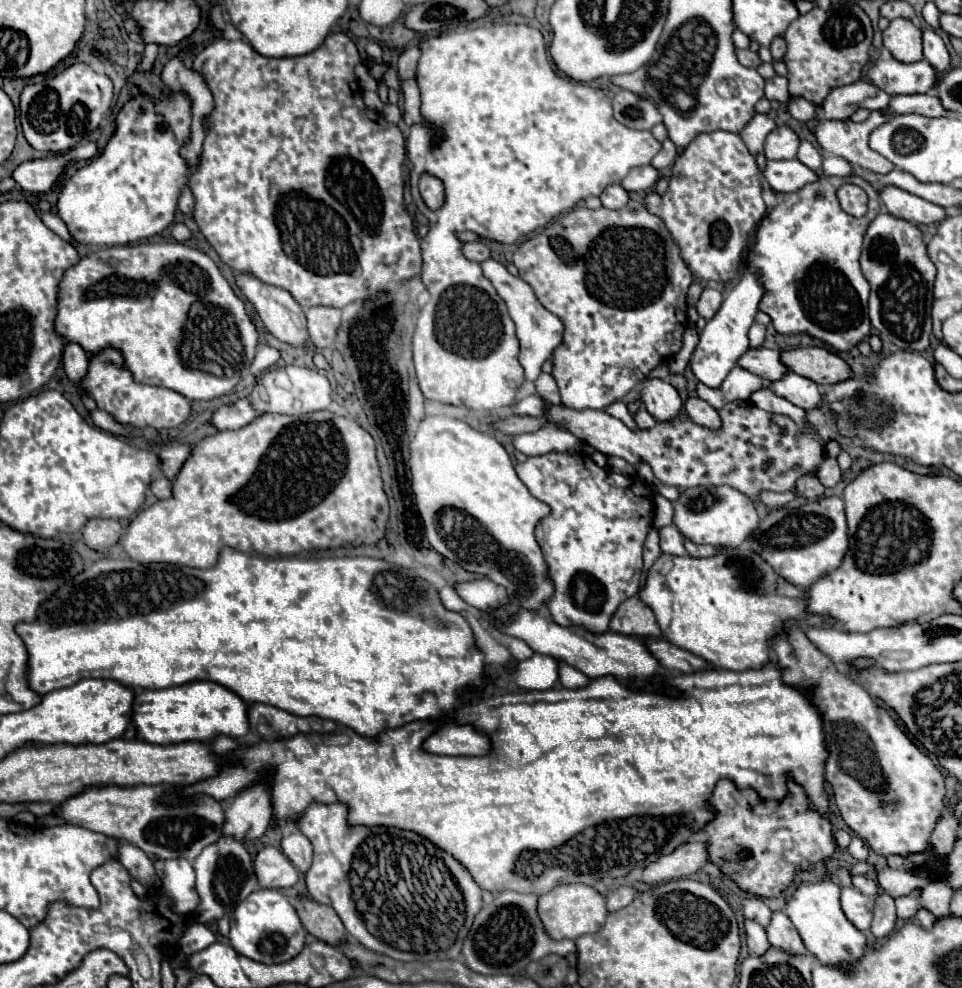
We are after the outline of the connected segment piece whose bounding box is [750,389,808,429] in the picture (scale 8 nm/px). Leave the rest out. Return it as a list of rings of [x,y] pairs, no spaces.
[[[758,389],[758,391],[754,391],[754,393],[750,395],[750,401],[752,401],[756,407],[760,407],[760,409],[764,409],[764,411],[768,411],[768,413],[778,413],[778,415],[788,415],[788,417],[792,417],[802,429],[808,427],[808,423],[806,423],[806,413],[804,413],[800,407],[792,405],[790,401],[784,401],[782,397],[776,397],[770,389]]]

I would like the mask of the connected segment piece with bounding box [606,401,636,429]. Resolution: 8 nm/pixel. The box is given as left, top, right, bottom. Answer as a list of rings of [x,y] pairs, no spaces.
[[[616,401],[616,403],[612,403],[606,411],[608,411],[612,417],[616,417],[616,419],[624,421],[626,425],[632,425],[632,429],[636,429],[636,425],[634,425],[634,421],[632,421],[632,415],[630,415],[630,411],[628,411],[628,407],[626,407],[624,401]]]

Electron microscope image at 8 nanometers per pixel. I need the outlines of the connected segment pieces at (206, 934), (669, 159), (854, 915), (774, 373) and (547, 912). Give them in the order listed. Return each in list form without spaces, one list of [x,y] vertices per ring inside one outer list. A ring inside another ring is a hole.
[[[192,923],[188,927],[188,931],[184,933],[184,937],[180,939],[180,951],[186,955],[194,955],[206,947],[210,947],[212,943],[216,943],[216,935],[214,931],[210,931],[206,925],[202,923]]]
[[[666,139],[666,141],[662,143],[660,153],[652,159],[652,165],[654,165],[656,169],[666,169],[666,167],[670,167],[670,165],[674,163],[676,155],[678,155],[678,147],[676,147],[670,139]]]
[[[844,887],[842,895],[840,895],[840,903],[842,903],[842,911],[848,917],[848,921],[860,929],[866,931],[870,929],[872,923],[872,907],[874,907],[874,899],[862,895],[858,889],[854,887]]]
[[[748,349],[738,363],[742,369],[768,379],[768,381],[776,381],[776,377],[782,377],[784,373],[788,373],[788,369],[784,369],[784,365],[780,365],[780,353],[778,351],[770,351],[770,349]]]
[[[572,883],[572,885],[558,885],[550,893],[542,895],[538,901],[538,913],[544,921],[544,927],[552,939],[578,939],[588,933],[596,933],[604,927],[608,909],[606,897],[590,885]]]

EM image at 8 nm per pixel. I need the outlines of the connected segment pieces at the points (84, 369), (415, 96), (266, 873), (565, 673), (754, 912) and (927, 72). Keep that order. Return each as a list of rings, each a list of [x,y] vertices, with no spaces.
[[[68,343],[64,347],[64,371],[68,375],[68,379],[74,385],[80,385],[80,381],[86,377],[88,373],[88,357],[84,353],[84,349],[76,343]]]
[[[416,79],[402,81],[402,95],[404,95],[404,121],[406,125],[414,125],[422,121],[420,115],[420,89]]]
[[[264,847],[254,859],[254,869],[260,885],[268,889],[292,887],[300,877],[294,863],[276,847]]]
[[[560,661],[560,683],[568,685],[568,689],[580,689],[580,685],[586,685],[586,675],[578,669],[572,669],[570,665],[564,665]]]
[[[746,897],[744,903],[742,903],[742,911],[744,911],[746,919],[758,921],[762,927],[768,925],[768,917],[772,915],[768,905],[760,897]]]
[[[890,57],[870,67],[868,81],[888,95],[916,95],[934,87],[936,71],[926,61],[902,63]]]

